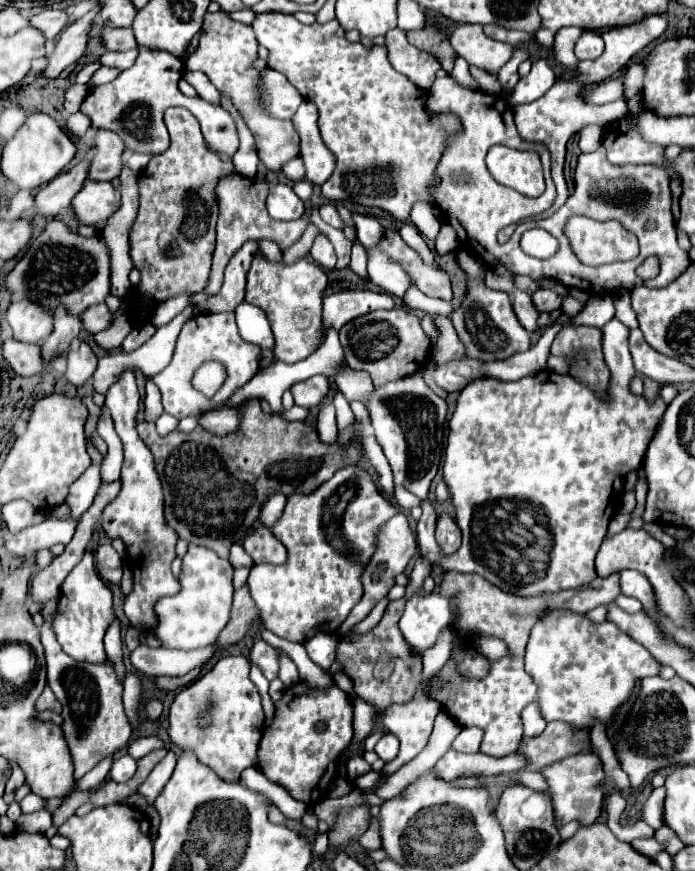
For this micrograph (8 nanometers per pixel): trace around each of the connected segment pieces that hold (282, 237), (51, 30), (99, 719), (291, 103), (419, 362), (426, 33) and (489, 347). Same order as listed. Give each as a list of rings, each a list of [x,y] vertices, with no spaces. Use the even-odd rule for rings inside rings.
[[[228,174],[224,178],[218,180],[216,188],[214,188],[216,200],[218,200],[218,224],[216,224],[216,250],[212,256],[212,270],[210,270],[210,278],[206,288],[202,290],[204,294],[218,294],[220,286],[222,286],[222,274],[224,274],[224,266],[228,264],[228,260],[238,252],[238,248],[246,242],[246,240],[274,240],[280,244],[282,250],[286,250],[288,246],[292,246],[304,232],[304,228],[308,226],[306,220],[292,220],[292,222],[278,222],[274,218],[268,216],[266,212],[266,196],[268,196],[268,184],[258,184],[252,178],[240,176],[240,174]]]
[[[44,10],[36,16],[32,16],[28,26],[40,28],[40,32],[44,34],[46,40],[54,40],[58,36],[58,32],[66,26],[66,22],[68,22],[68,16],[64,10]]]
[[[52,598],[42,606],[44,624],[40,628],[40,640],[46,650],[48,686],[62,704],[62,718],[64,718],[62,730],[68,740],[68,748],[72,752],[74,778],[80,780],[104,756],[110,756],[118,752],[122,746],[126,746],[132,726],[124,712],[122,704],[124,686],[116,676],[114,664],[110,660],[104,660],[100,664],[76,662],[68,654],[64,654],[60,644],[56,642],[56,634],[52,632],[52,620],[56,612],[58,612],[58,598]]]
[[[270,68],[262,70],[260,92],[262,98],[268,102],[270,114],[280,120],[290,120],[298,106],[302,104],[300,92],[288,82],[288,78]]]
[[[404,308],[376,310],[344,324],[340,330],[340,344],[344,348],[348,366],[368,372],[376,386],[382,386],[406,374],[414,374],[428,364],[428,338],[422,332],[420,318]]]
[[[425,25],[422,32],[408,32],[408,42],[414,44],[416,48],[430,52],[432,56],[436,54],[438,62],[442,64],[442,70],[446,74],[452,72],[452,64],[454,64],[454,50],[450,46],[450,42],[446,40],[445,33],[434,25]]]
[[[458,248],[456,262],[466,274],[466,296],[452,312],[450,320],[458,332],[460,342],[464,344],[466,356],[478,360],[504,360],[516,352],[526,352],[530,348],[530,334],[518,322],[510,298],[504,292],[494,292],[484,284],[486,266],[480,262],[480,258],[464,248]]]

